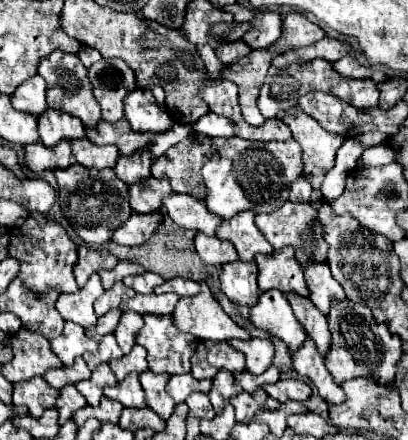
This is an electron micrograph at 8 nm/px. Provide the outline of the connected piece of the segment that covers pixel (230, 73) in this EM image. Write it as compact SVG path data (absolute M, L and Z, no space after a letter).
M265 48L252 50L240 61L226 65L226 69L222 73L224 79L230 79L240 87L240 105L242 105L244 119L254 127L260 127L264 123L264 117L256 105L256 99L258 99L260 87L264 83L266 71L271 66L273 57L278 54L267 52Z

